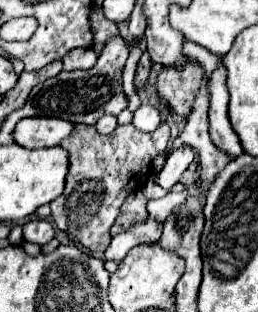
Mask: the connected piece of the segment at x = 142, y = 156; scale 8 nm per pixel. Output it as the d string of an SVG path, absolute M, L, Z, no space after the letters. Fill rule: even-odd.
M76 124L72 136L60 142L70 154L70 172L66 176L66 188L60 198L50 204L54 224L70 236L72 242L88 248L94 254L102 254L110 242L110 228L120 212L122 202L132 192L134 182L144 182L146 166L154 156L166 150L170 138L168 124L160 124L158 130L146 134L134 128L134 124L116 126L108 136L96 132L94 126Z

